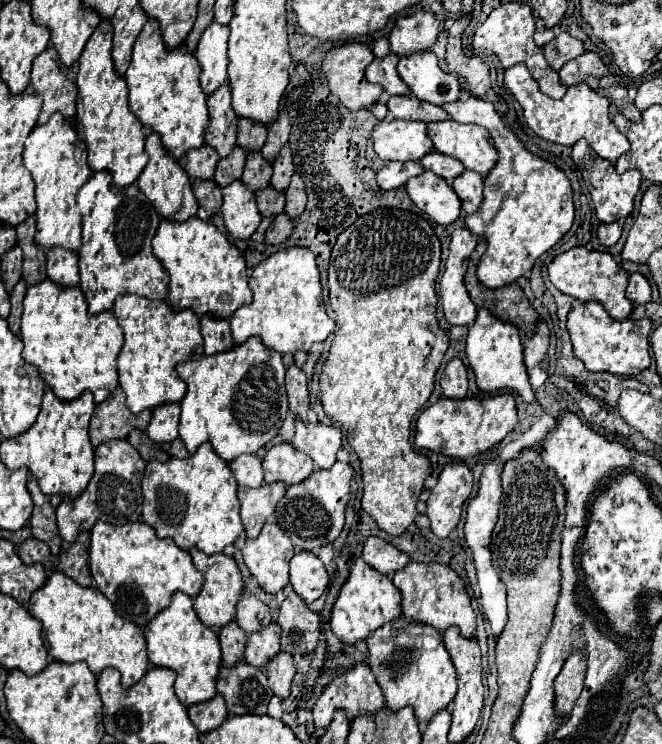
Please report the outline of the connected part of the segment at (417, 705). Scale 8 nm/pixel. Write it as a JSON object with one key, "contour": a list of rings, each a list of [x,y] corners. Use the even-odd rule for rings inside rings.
{"contour":[[[401,632],[395,638],[391,638],[389,644],[377,642],[373,638],[367,638],[367,644],[369,644],[367,664],[373,670],[377,684],[385,694],[385,704],[389,706],[389,710],[409,706],[415,710],[415,718],[423,726],[431,720],[431,716],[435,716],[435,712],[445,710],[449,702],[455,698],[457,692],[455,668],[441,640],[437,640],[437,644],[429,648],[429,644],[425,644],[421,638]]]}

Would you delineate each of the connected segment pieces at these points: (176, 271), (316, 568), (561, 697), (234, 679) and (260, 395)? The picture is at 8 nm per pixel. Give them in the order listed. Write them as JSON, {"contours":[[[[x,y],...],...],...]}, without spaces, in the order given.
{"contours":[[[[189,218],[187,222],[175,224],[169,220],[161,220],[159,230],[153,238],[153,254],[161,260],[161,264],[165,266],[165,270],[171,276],[169,282],[169,296],[167,302],[173,310],[193,310],[199,318],[209,314],[213,318],[229,318],[237,308],[251,304],[253,300],[253,292],[247,286],[247,266],[245,260],[241,256],[241,252],[237,248],[233,248],[233,244],[227,240],[225,234],[221,234],[211,222],[205,222],[201,218]]],[[[299,552],[291,558],[291,586],[307,604],[313,604],[325,592],[327,584],[327,570],[315,554]]],[[[573,652],[559,676],[555,678],[555,706],[563,714],[569,714],[575,700],[579,698],[583,690],[583,678],[585,678],[585,654],[583,652]]],[[[239,662],[233,668],[223,666],[217,678],[217,692],[225,698],[227,710],[233,716],[267,714],[267,704],[273,696],[265,672],[247,662]]],[[[259,338],[247,340],[245,344],[215,356],[201,356],[197,362],[181,362],[177,374],[187,384],[187,394],[181,400],[181,424],[179,438],[183,440],[189,454],[195,454],[203,442],[211,442],[215,452],[231,462],[241,454],[257,454],[273,436],[279,434],[287,414],[287,392],[285,392],[285,366],[281,354],[265,348]]]]}

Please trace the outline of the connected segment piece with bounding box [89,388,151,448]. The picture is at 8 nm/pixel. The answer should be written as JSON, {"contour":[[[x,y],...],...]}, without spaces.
{"contour":[[[117,388],[103,404],[99,404],[93,412],[89,436],[91,444],[97,448],[107,440],[127,438],[131,430],[145,430],[151,420],[151,410],[143,410],[133,414],[125,404],[125,394]]]}

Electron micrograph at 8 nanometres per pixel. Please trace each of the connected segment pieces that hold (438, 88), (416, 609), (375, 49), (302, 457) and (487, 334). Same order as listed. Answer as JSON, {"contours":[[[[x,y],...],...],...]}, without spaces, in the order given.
{"contours":[[[[413,52],[413,56],[401,58],[397,72],[419,100],[435,106],[459,100],[459,78],[443,72],[433,52]]],[[[409,562],[407,568],[395,572],[393,584],[403,596],[403,616],[427,626],[433,626],[439,632],[445,632],[451,626],[457,626],[465,638],[475,636],[475,612],[471,608],[469,594],[465,592],[465,582],[455,570],[443,564],[421,564]]],[[[381,36],[381,38],[377,38],[372,45],[372,52],[376,58],[383,58],[387,54],[389,54],[389,42],[385,36]]],[[[277,444],[267,452],[267,456],[263,460],[263,468],[265,468],[267,484],[293,480],[293,482],[283,482],[283,484],[291,486],[291,484],[299,484],[299,482],[307,480],[307,476],[311,476],[313,460],[307,454],[295,450],[291,444]]],[[[487,308],[477,310],[477,318],[467,334],[467,358],[471,368],[475,370],[477,386],[483,392],[495,392],[495,390],[509,390],[517,392],[525,402],[535,402],[535,390],[529,384],[527,368],[523,364],[523,346],[519,330],[513,324],[507,324],[499,320],[497,316],[489,314]]]]}

